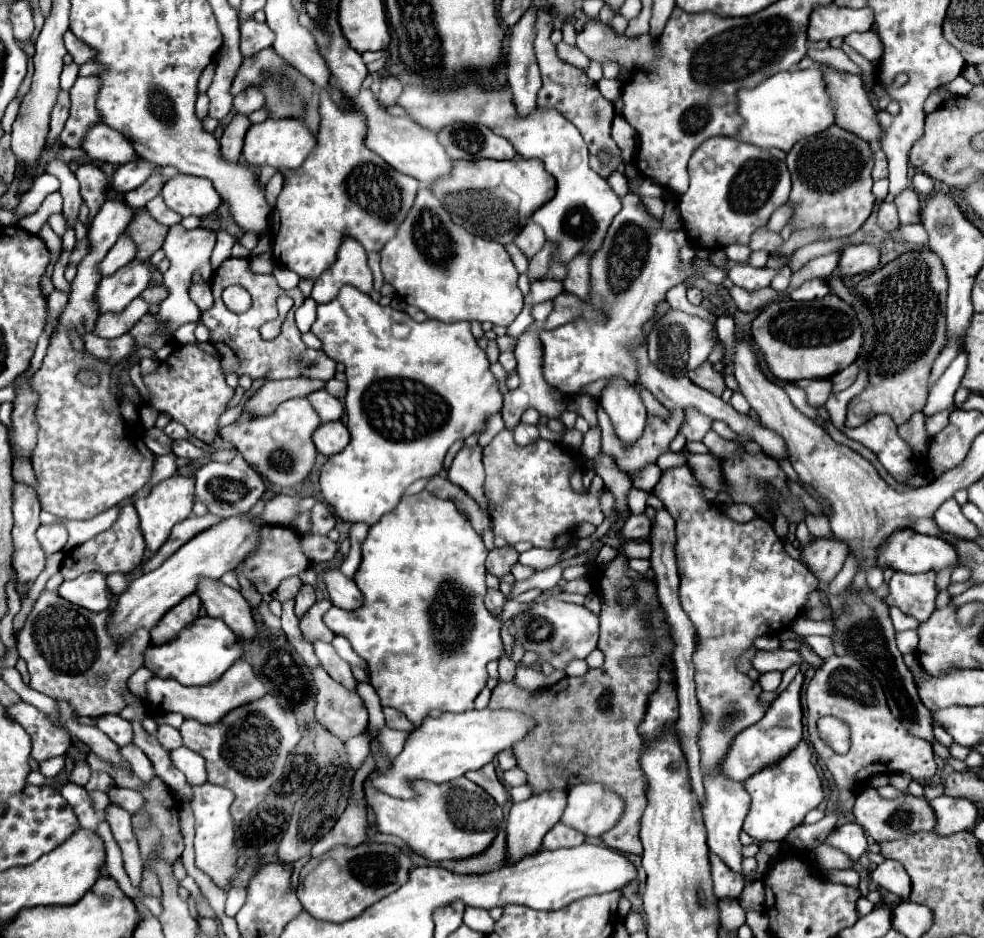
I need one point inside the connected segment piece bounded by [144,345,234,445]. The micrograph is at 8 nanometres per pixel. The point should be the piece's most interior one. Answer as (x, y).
(189, 386)

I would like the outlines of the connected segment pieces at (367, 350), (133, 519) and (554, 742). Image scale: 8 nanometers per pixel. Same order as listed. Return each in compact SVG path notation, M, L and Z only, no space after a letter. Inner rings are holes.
M344 285L338 293L338 297L330 303L318 305L318 315L316 321L312 325L312 333L322 341L322 351L338 361L346 365L346 381L348 381L348 395L344 399L346 405L346 413L348 413L348 431L350 431L350 443L346 445L346 449L338 455L332 455L320 471L320 487L322 487L322 499L332 507L334 515L344 519L344 521L364 521L366 525L376 525L388 511L392 511L398 503L402 493L406 491L408 485L412 485L418 479L430 479L434 475L438 475L442 471L442 461L444 455L448 453L450 445L456 441L464 441L470 435L482 435L486 431L486 421L488 417L500 413L502 409L502 393L498 387L498 379L492 375L490 371L490 361L486 359L486 353L478 347L476 339L472 337L470 331L470 323L468 321L458 321L458 323L440 323L440 321L414 321L408 313L396 311L392 307L382 307L378 303L374 303L370 299L370 295L360 293L356 287L352 285Z
M128 503L120 509L120 515L110 529L106 529L104 533L92 537L90 541L86 541L86 543L82 543L74 549L64 551L60 573L64 575L64 579L76 579L78 575L90 573L90 571L130 573L136 567L140 567L140 563L144 559L144 551L146 551L146 543L144 543L144 537L142 537L142 531L140 531L138 513L136 513L134 505Z
M618 555L614 561L610 561L600 577L600 595L602 595L602 613L600 613L600 651L604 651L606 661L600 669L590 669L586 675L570 679L564 677L556 685L544 689L540 695L532 695L530 691L518 689L512 681L510 683L498 683L492 691L490 709L516 709L536 721L536 727L528 731L528 737L524 741L518 741L514 745L514 757L518 761L518 767L528 775L528 783L532 785L534 793L542 793L544 789L570 789L576 783L592 783L600 781L608 785L614 793L624 797L626 811L620 823L602 835L602 841L620 851L620 853L634 853L642 855L642 841L640 841L640 819L648 805L646 799L646 777L640 767L642 751L646 749L644 737L638 733L638 725L644 719L646 703L650 695L658 689L658 673L662 667L672 665L672 635L668 629L668 623L664 621L662 605L656 597L656 583L650 579L632 579L628 575L628 557ZM618 587L634 587L638 593L636 603L632 603L628 609L620 607L616 603L616 589Z

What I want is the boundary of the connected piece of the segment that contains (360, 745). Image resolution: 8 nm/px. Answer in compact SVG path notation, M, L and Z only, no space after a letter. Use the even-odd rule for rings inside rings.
M356 736L346 741L348 763L357 771L370 752L371 736Z

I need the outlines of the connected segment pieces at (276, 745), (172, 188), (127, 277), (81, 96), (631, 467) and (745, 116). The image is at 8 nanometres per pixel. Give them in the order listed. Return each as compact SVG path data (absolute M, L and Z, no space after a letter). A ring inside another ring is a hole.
M272 695L248 705L240 705L240 709L232 709L232 713L228 713L216 725L184 719L180 733L184 747L200 753L206 759L208 781L234 791L236 799L230 811L236 825L266 797L268 789L282 775L288 753L300 741L294 713L284 711Z
M182 173L166 181L162 197L164 203L182 217L210 215L222 203L220 195L216 193L216 189L212 189L210 181L204 181L202 177L188 177Z
M130 261L124 269L112 273L112 277L102 277L96 301L100 313L120 313L128 303L138 297L150 283L150 265L146 261Z
M78 77L74 87L70 89L70 117L64 125L60 141L66 147L80 147L84 141L84 133L92 125L102 123L96 109L96 93L100 91L100 77Z
M600 407L600 409L598 409L598 421L600 421L600 429L602 429L602 449L604 449L604 453L608 453L608 455L612 455L612 457L616 459L616 463L618 463L618 467L620 467L622 471L626 471L626 473L630 475L630 473L642 469L646 463L656 461L662 453L668 451L668 443L676 437L676 433L678 433L678 429L680 429L680 425L682 425L682 419L684 419L684 413L680 413L680 409L672 409L668 419L648 415L646 429L644 429L644 433L640 435L640 439L638 439L636 443L628 445L628 449L624 449L624 443L616 437L616 433L612 433L612 423L610 423L608 415L604 413L604 409Z
M816 67L810 69L792 69L780 71L768 79L764 79L758 87L740 89L738 93L738 111L742 117L738 141L756 145L760 149L782 149L790 151L792 145L804 137L822 133L830 125L834 125L834 113L830 107L830 99L826 93L826 85L822 81L822 73Z

